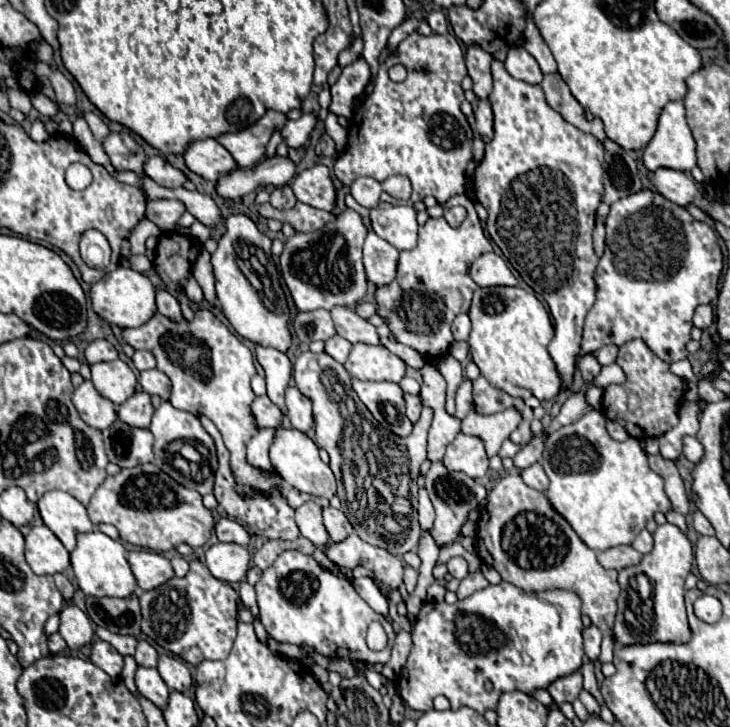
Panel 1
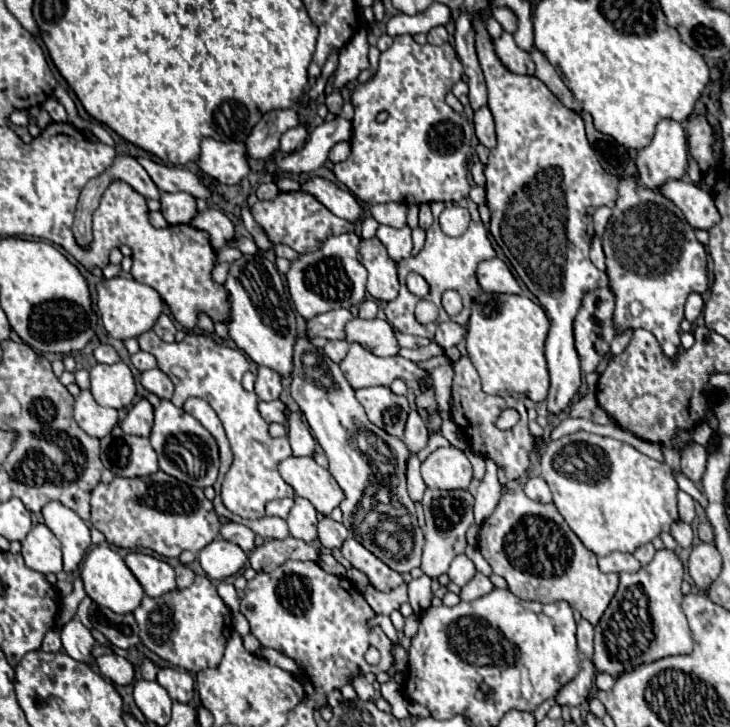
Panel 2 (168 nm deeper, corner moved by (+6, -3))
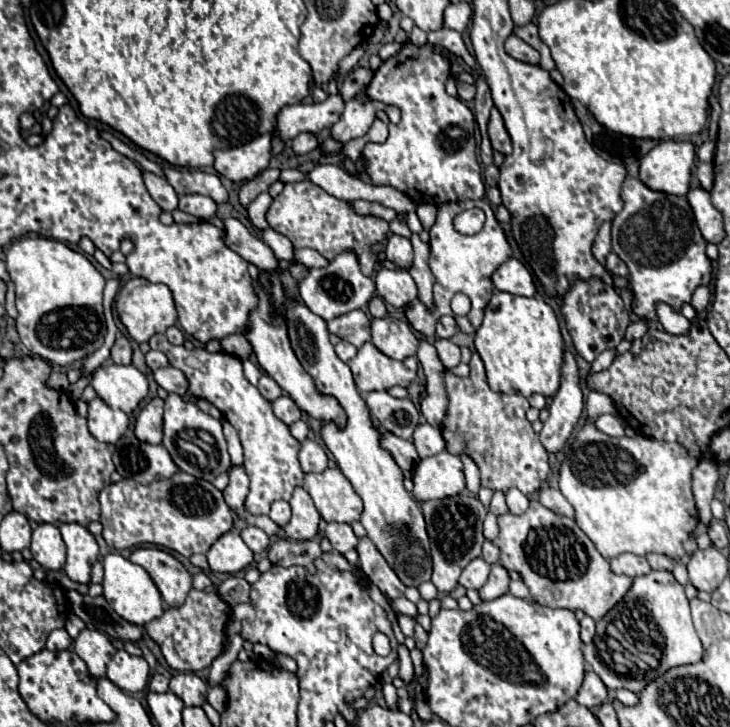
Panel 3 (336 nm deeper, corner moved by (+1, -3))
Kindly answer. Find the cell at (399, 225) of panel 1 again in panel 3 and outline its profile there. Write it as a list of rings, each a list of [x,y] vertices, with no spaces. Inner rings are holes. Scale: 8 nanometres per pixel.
[[[391,234],[387,238],[387,248],[385,248],[385,256],[387,260],[391,260],[393,264],[397,264],[399,268],[411,268],[413,264],[413,246],[407,238],[401,238],[397,234]]]

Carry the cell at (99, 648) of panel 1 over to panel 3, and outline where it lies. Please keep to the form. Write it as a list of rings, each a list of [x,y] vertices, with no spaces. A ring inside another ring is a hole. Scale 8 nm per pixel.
[[[117,650],[107,664],[107,678],[125,692],[141,692],[149,682],[149,666],[143,658]]]

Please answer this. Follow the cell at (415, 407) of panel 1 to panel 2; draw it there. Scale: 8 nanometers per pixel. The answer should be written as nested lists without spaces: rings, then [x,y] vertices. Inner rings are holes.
[[[410,410],[410,414],[408,414],[404,442],[412,452],[418,452],[418,450],[426,448],[426,444],[428,444],[428,428],[426,428],[424,418],[418,414],[418,410]]]

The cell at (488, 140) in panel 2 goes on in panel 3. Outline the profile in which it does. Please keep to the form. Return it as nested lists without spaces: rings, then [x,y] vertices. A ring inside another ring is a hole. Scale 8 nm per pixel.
[[[497,108],[491,110],[491,120],[489,120],[489,138],[491,138],[491,144],[497,152],[501,154],[511,154],[513,146],[511,146],[511,138],[509,138],[509,132],[505,130],[505,124],[503,124],[503,118],[499,114]]]

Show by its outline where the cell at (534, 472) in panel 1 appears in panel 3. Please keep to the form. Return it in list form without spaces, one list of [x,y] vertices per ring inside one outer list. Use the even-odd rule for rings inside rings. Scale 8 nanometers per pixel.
[[[543,486],[539,490],[539,502],[553,510],[555,514],[561,514],[561,516],[567,516],[567,518],[573,518],[573,506],[567,502],[567,498],[561,494],[561,490],[555,490],[555,488],[549,488],[549,486]]]

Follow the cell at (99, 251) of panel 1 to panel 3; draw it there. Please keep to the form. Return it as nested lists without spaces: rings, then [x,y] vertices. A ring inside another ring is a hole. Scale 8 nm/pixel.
[[[143,172],[143,178],[145,178],[145,186],[147,186],[151,198],[153,198],[163,210],[173,212],[173,210],[177,208],[177,204],[179,204],[179,198],[177,198],[173,186],[171,186],[165,178],[161,178],[161,176],[153,174],[153,172]]]

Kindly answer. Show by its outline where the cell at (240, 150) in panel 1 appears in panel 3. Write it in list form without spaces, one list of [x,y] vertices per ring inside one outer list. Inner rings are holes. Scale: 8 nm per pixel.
[[[341,94],[329,96],[325,102],[313,104],[293,104],[279,112],[277,116],[277,130],[283,140],[291,140],[301,132],[319,134],[325,128],[329,130],[339,118],[345,108]]]

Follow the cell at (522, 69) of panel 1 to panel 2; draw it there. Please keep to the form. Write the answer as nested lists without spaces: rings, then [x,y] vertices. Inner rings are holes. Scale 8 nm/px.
[[[502,34],[498,40],[494,40],[494,50],[498,60],[514,74],[526,74],[532,76],[534,74],[534,62],[530,58],[528,52],[520,50],[512,38],[512,34]]]

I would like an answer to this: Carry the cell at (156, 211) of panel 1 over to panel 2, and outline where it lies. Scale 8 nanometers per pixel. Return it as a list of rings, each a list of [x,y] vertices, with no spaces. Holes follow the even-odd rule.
[[[162,192],[160,206],[168,224],[188,224],[190,218],[194,216],[196,200],[192,194],[186,194],[186,192],[176,192],[176,194]]]

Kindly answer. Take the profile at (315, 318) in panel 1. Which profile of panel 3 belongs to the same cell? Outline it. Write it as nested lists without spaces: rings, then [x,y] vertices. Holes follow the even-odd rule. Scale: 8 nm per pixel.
[[[363,310],[343,314],[327,322],[327,328],[331,334],[337,334],[341,340],[347,340],[357,348],[361,348],[367,340],[371,340],[371,320]]]

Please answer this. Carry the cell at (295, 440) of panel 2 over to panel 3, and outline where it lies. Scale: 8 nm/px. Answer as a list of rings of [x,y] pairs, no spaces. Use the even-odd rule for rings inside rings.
[[[307,440],[301,444],[299,462],[303,472],[323,472],[327,468],[327,454],[319,444]]]

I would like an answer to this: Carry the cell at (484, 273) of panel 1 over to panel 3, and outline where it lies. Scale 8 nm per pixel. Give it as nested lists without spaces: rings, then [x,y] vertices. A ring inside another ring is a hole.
[[[509,258],[505,264],[501,264],[495,270],[493,284],[497,290],[517,294],[517,296],[535,296],[537,294],[537,286],[533,282],[531,272],[517,258]]]

